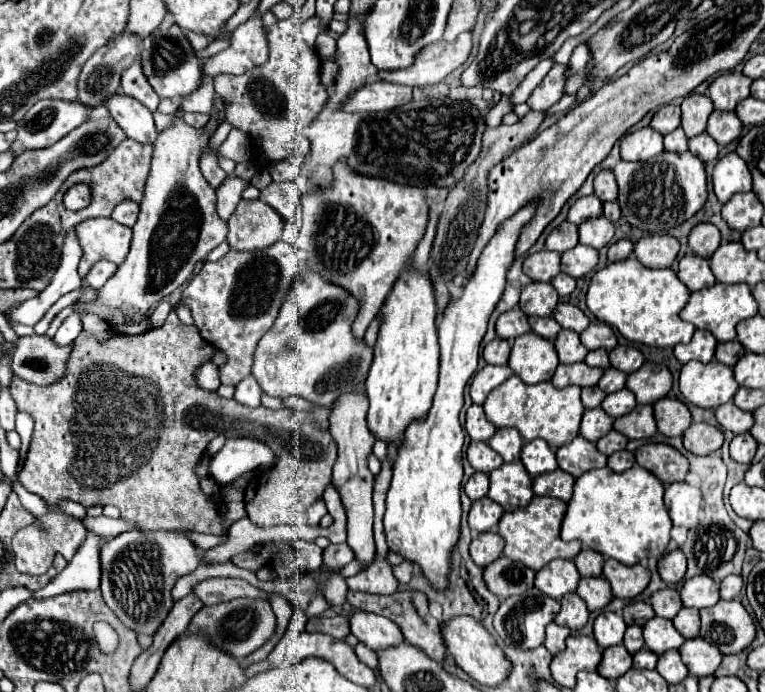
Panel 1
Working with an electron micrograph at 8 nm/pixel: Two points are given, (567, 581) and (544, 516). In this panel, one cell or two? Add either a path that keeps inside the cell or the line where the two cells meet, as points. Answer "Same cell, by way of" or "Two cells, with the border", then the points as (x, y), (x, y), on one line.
Two cells, with the border (536, 572), (540, 571), (543, 567), (545, 567), (545, 565), (548, 565), (551, 561), (553, 561), (553, 559), (561, 558), (573, 560)

